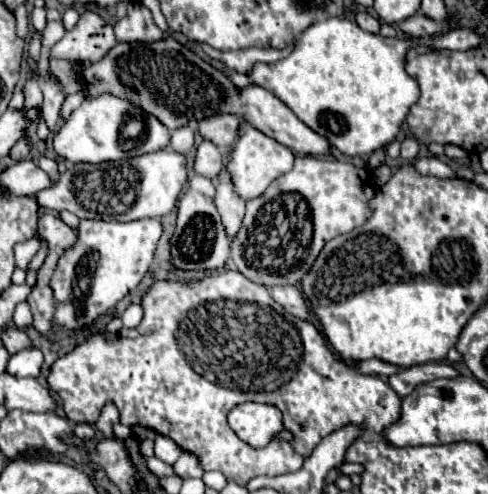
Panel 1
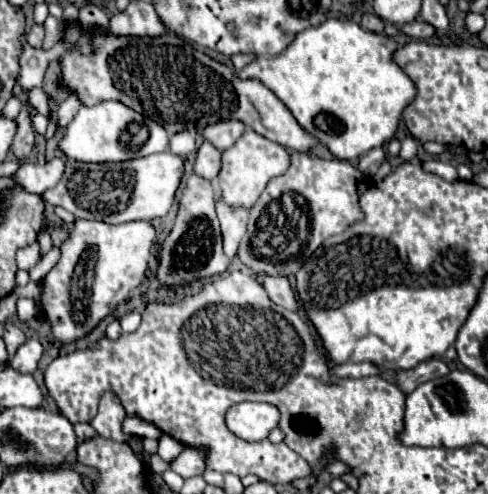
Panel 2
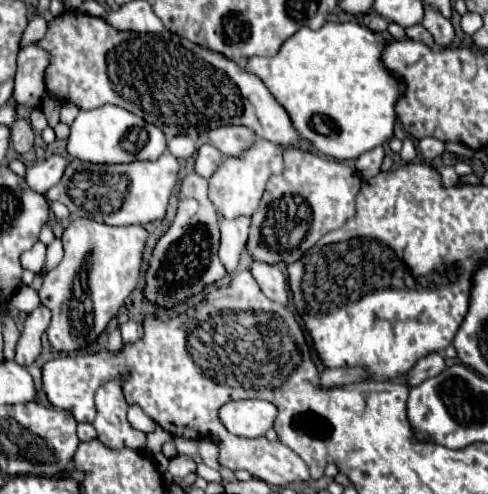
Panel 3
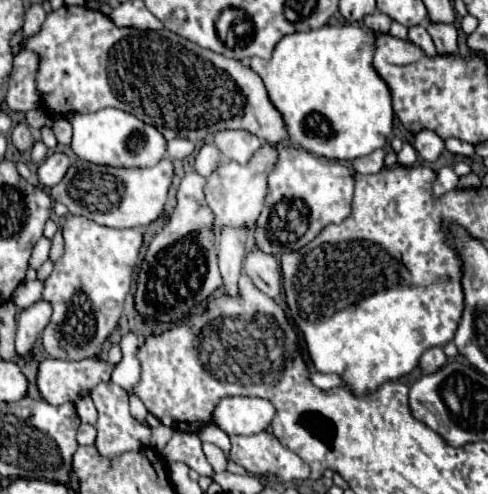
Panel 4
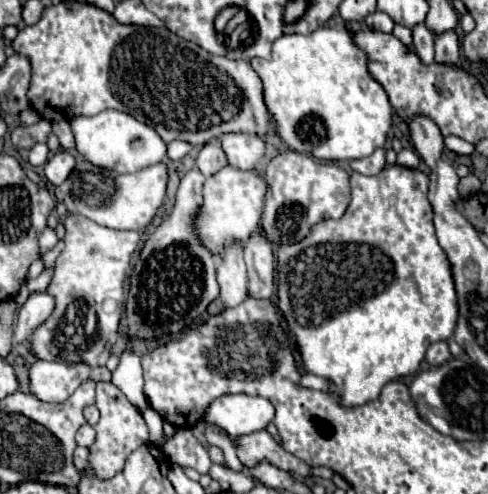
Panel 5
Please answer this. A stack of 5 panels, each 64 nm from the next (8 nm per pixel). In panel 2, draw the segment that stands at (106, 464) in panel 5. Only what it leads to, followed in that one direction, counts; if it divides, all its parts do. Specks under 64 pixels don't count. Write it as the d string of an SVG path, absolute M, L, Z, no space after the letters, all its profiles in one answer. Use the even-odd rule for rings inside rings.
M100 404L98 416L90 424L102 438L108 438L114 442L130 442L132 436L122 432L124 418L126 418L126 412L120 404Z

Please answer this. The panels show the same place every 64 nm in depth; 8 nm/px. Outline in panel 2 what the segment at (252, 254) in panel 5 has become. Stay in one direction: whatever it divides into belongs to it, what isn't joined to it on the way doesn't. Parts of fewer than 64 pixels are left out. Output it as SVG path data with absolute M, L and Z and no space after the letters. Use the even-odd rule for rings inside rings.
M258 274L258 278L260 278L262 286L266 288L272 302L276 302L278 306L282 306L286 310L292 310L292 312L300 310L296 290L288 282L288 278L274 278L274 276L266 276L266 274Z

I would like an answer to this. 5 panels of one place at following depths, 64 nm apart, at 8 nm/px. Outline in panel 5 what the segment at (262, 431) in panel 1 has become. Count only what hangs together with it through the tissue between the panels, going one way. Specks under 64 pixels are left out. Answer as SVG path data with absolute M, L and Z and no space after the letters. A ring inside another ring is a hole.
M228 394L216 398L206 410L206 422L220 426L230 436L264 430L274 418L274 408L266 398L248 394Z

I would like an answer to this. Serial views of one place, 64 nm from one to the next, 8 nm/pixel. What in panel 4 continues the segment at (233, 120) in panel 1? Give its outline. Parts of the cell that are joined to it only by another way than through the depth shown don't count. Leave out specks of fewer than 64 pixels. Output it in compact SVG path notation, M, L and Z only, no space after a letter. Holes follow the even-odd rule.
M224 130L216 132L214 144L224 154L224 158L246 164L250 156L262 146L262 140L246 130Z

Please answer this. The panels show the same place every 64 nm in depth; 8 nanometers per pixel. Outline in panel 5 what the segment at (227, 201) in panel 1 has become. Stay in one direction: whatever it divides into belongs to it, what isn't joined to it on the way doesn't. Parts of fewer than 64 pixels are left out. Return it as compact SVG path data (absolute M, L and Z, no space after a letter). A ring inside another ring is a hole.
M234 240L228 248L224 248L224 256L218 262L218 284L224 306L238 306L246 298L248 276L240 240Z

